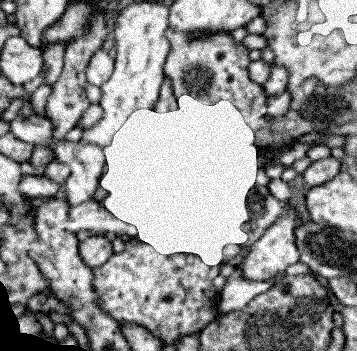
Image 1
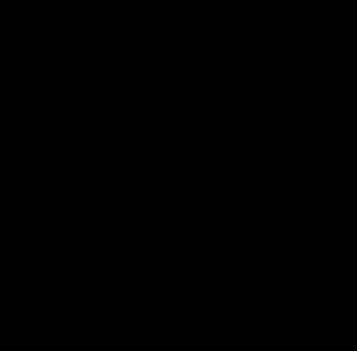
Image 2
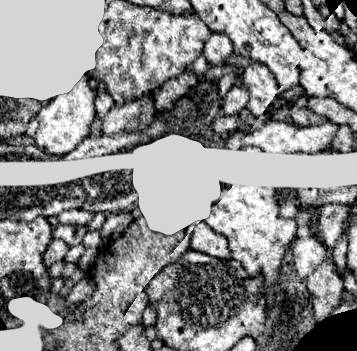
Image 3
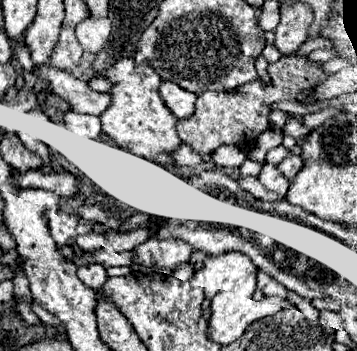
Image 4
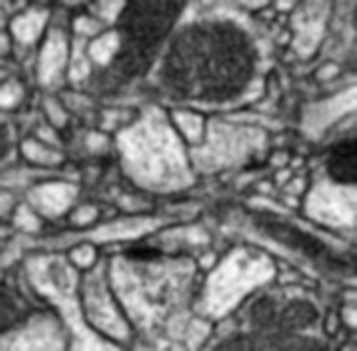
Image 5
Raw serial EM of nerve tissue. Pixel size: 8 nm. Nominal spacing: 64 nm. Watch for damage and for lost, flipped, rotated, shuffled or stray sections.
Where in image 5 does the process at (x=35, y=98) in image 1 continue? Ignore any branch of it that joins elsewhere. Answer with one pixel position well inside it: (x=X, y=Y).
(x=81, y=66)

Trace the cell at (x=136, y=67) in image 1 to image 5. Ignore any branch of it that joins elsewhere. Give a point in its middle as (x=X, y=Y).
(x=153, y=157)

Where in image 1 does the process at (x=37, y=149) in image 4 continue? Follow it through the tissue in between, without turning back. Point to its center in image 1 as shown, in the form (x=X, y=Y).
(x=59, y=173)

